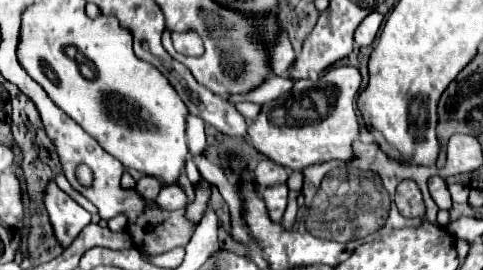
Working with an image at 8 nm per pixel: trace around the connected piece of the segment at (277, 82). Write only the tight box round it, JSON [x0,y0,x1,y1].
[229,75,295,105]

